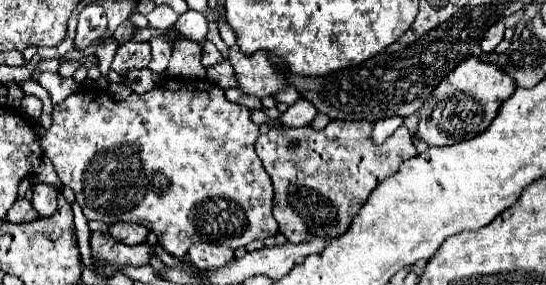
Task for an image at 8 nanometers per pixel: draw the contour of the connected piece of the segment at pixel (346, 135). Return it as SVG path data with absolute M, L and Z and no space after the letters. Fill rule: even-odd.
M331 121L323 131L315 131L311 127L299 129L271 129L269 133L261 133L255 149L263 163L263 169L269 173L275 197L273 197L273 217L279 223L279 233L287 237L289 243L303 243L311 237L335 239L343 235L353 217L365 205L369 193L387 177L399 171L399 165L417 155L413 145L413 135L405 125L401 125L385 143L377 145L371 139L371 121ZM291 143L297 143L291 147Z

